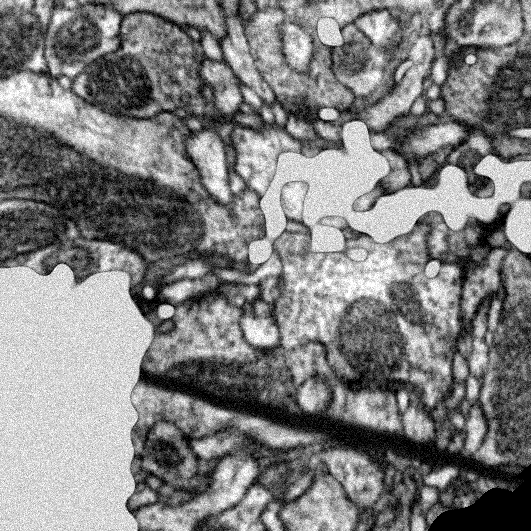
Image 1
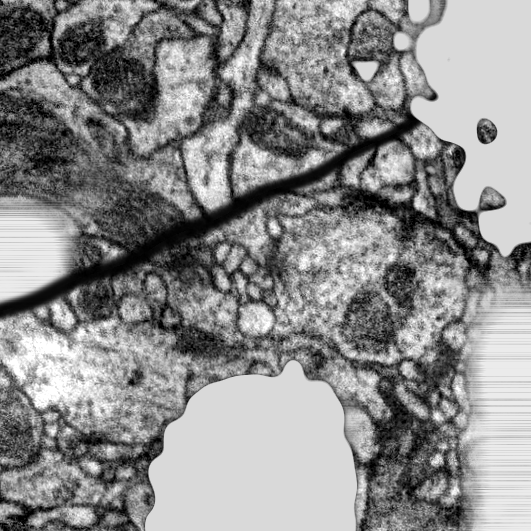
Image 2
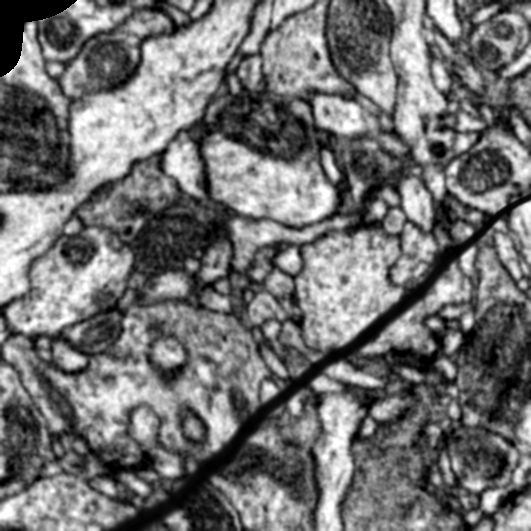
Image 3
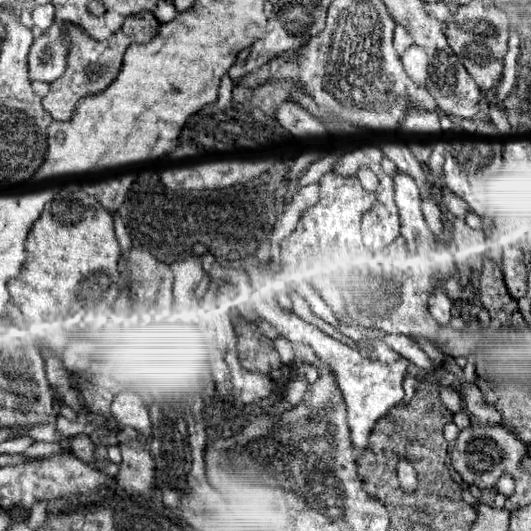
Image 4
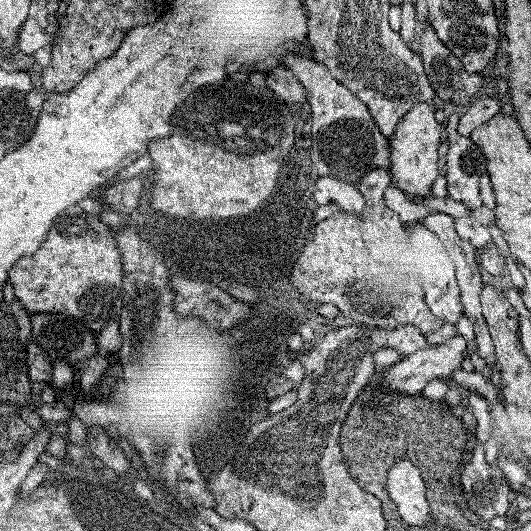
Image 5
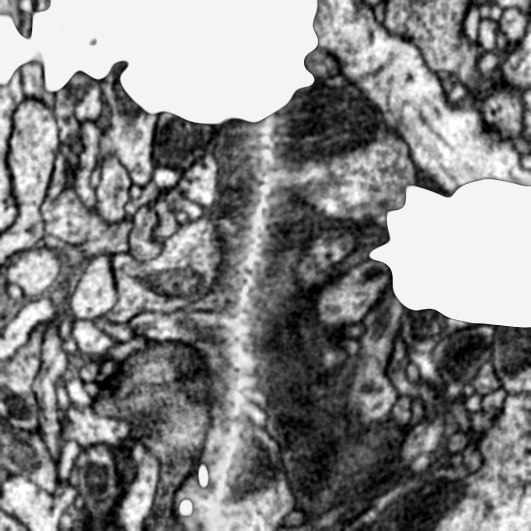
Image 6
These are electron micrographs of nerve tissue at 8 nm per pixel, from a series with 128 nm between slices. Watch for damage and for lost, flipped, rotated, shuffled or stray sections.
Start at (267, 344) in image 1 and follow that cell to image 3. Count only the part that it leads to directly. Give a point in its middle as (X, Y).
(271, 361)

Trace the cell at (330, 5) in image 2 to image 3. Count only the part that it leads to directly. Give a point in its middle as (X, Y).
(296, 56)

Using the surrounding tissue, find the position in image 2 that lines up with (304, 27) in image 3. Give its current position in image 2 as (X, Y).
(313, 43)

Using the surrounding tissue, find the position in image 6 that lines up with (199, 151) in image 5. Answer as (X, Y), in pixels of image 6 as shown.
(352, 150)

